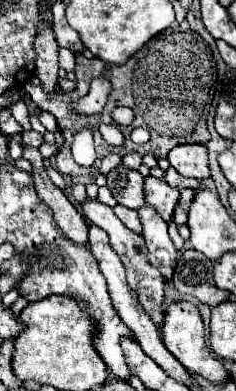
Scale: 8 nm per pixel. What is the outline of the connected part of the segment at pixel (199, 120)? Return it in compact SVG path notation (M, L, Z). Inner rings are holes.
M187 30L187 32L161 32L155 38L151 38L151 42L147 42L139 52L135 52L125 64L121 66L113 66L107 64L99 58L83 58L81 54L75 56L77 60L77 88L65 94L45 94L43 86L35 80L25 84L27 94L31 96L31 100L41 108L51 112L57 118L59 130L65 136L63 148L55 154L55 164L57 170L61 174L67 176L87 176L93 170L97 170L95 166L79 166L69 150L69 144L73 140L73 134L77 130L81 130L87 124L113 124L111 120L111 110L117 106L129 106L135 112L135 120L129 126L123 126L123 136L125 136L125 144L123 146L111 146L103 140L103 136L99 134L97 128L93 128L93 138L95 138L95 148L97 148L97 162L109 154L109 152L117 152L121 156L125 156L129 150L137 150L141 154L151 152L155 158L165 156L175 144L205 144L209 140L209 132L207 132L207 114L209 114L209 106L215 94L215 78L217 78L217 68L215 68L215 58L211 58L211 48L209 44L195 32ZM95 78L105 78L111 82L113 90L109 92L107 104L99 114L91 114L91 116L81 116L75 114L69 108L69 102L85 96L89 92L89 84ZM133 128L147 128L151 132L151 140L147 144L133 144L129 140L129 132Z

